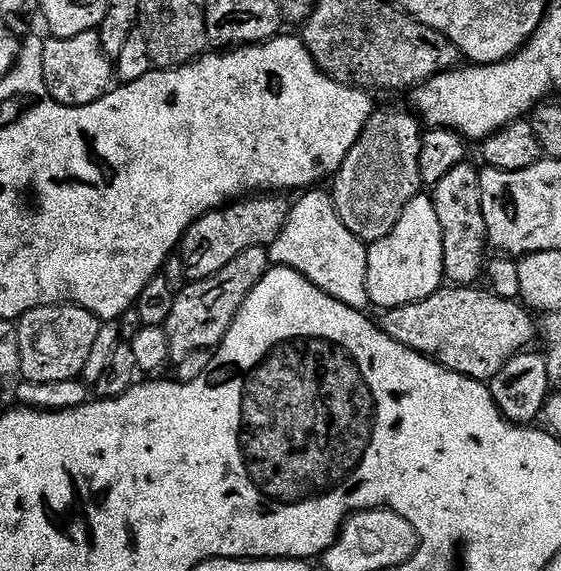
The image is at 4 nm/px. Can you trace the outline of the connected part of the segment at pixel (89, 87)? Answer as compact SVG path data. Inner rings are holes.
M97 32L72 35L72 39L51 36L49 40L41 48L42 74L44 83L56 103L79 109L96 103L110 92L116 74L112 59L104 53Z

